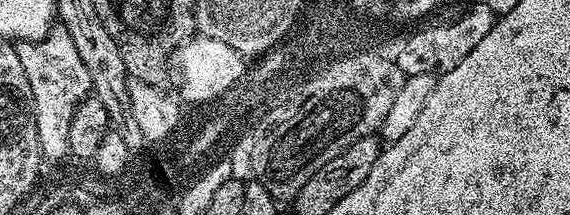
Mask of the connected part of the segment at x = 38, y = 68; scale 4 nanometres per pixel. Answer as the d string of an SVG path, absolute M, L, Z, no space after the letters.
M54 29L36 41L21 41L16 44L19 61L27 73L27 85L31 85L35 129L39 129L41 154L46 160L66 158L69 155L71 117L84 99L90 98L93 82L87 65L75 49L75 41L64 29Z

